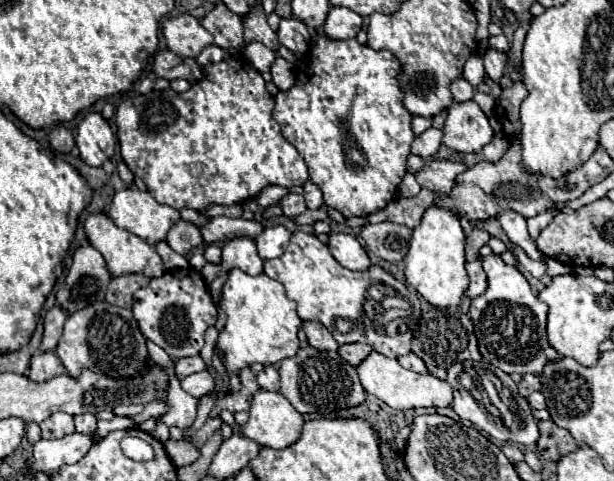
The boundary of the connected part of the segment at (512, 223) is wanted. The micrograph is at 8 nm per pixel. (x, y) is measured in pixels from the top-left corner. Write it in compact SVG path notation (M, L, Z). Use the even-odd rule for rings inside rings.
M501 211L497 215L497 219L499 219L499 223L511 243L519 245L531 259L541 259L541 251L535 247L535 243L531 241L531 237L527 233L527 225L525 225L523 215L519 215L517 211Z

